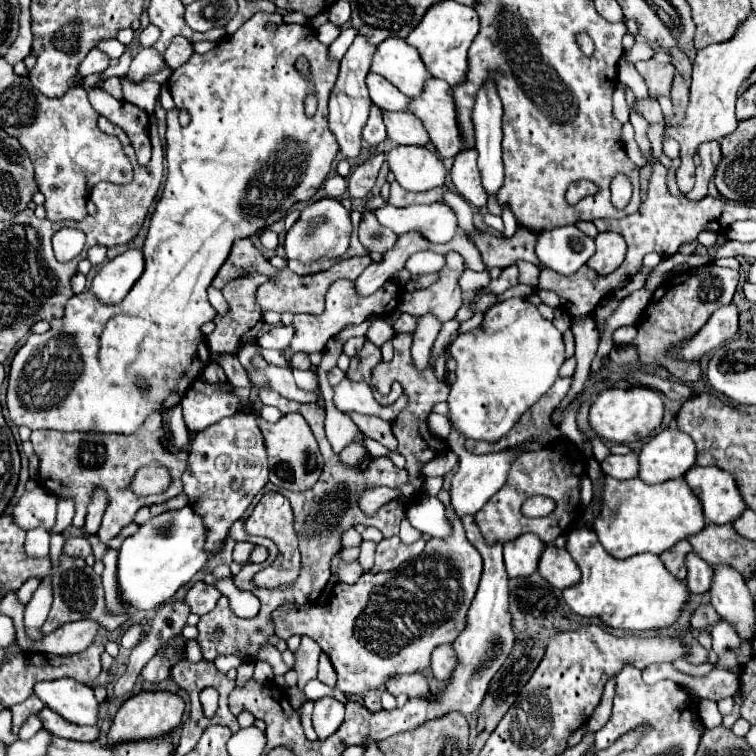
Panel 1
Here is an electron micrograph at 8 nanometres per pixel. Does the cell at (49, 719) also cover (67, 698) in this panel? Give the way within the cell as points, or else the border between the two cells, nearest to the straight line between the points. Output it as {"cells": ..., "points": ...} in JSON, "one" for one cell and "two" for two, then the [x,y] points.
{"cells":"two","points":[[45,706],[61,715],[70,723],[81,726],[97,726]]}

